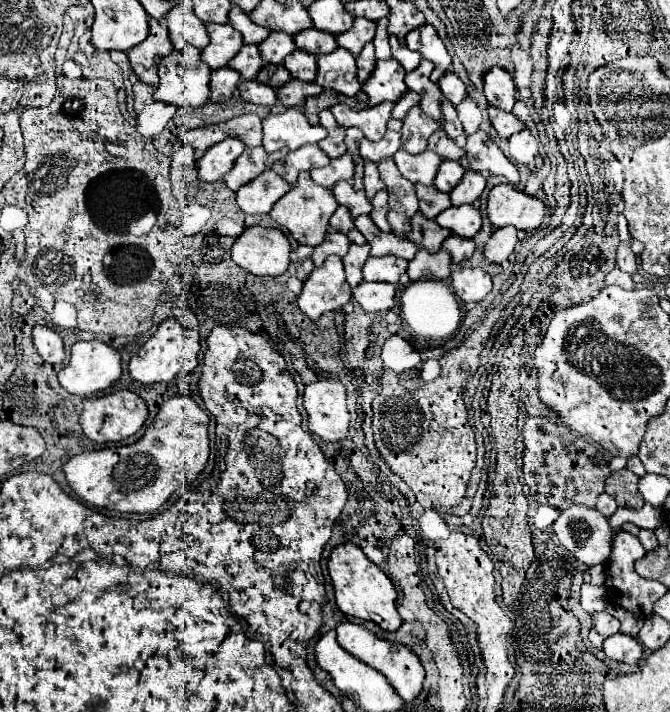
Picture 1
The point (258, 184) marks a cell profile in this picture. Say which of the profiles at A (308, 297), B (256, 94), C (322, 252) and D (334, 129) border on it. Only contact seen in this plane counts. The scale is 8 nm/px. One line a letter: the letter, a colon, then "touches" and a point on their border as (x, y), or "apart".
A: apart
B: apart
C: apart
D: apart

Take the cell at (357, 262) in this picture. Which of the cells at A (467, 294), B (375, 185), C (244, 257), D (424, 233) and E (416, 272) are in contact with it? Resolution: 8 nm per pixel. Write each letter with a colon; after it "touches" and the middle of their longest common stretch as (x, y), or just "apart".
A: apart
B: apart
C: apart
D: apart
E: apart

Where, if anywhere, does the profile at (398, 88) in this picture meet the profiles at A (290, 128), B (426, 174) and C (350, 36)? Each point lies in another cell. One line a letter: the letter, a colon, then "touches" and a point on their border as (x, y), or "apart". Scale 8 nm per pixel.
A: apart
B: apart
C: apart

